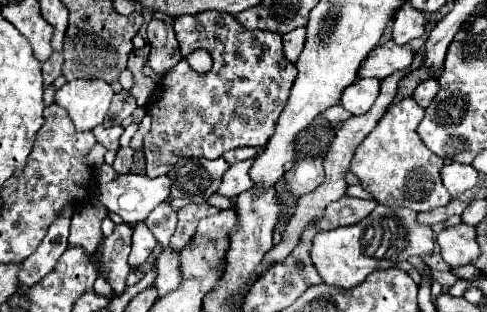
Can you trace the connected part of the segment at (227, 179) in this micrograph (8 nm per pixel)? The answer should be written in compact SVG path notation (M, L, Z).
M254 160L232 164L230 170L228 170L228 174L224 174L222 184L220 184L220 188L216 190L216 194L234 200L238 194L250 190L250 188L252 188L252 180L250 180L250 176L248 176L248 170L250 170L252 162L254 162Z

